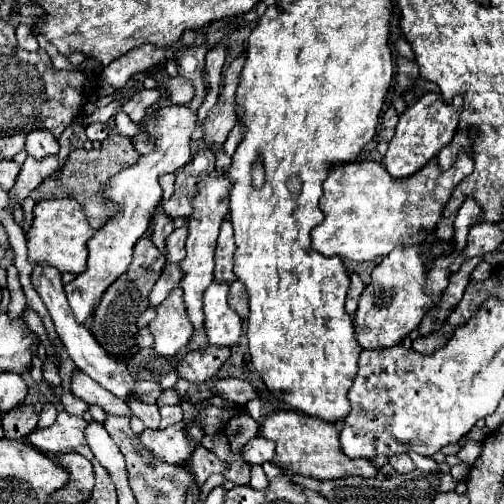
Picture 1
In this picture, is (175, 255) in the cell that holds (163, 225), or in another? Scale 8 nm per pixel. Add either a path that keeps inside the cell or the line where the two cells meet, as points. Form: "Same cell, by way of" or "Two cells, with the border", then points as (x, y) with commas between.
Two cells, with the border (166, 254), (165, 239), (167, 239), (167, 237), (176, 229)

